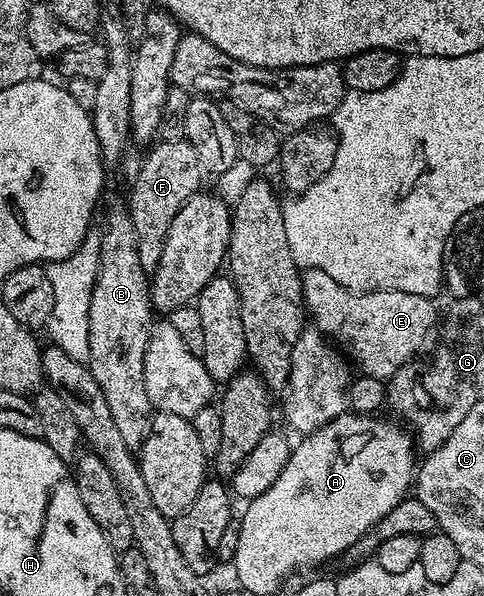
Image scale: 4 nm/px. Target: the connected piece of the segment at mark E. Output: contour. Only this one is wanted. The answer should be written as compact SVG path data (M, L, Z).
M317 268L303 273L302 287L304 307L316 331L339 345L363 375L385 382L391 381L395 377L392 375L423 346L428 331L431 328L433 331L438 320L437 305L427 296L405 292L352 292Z

